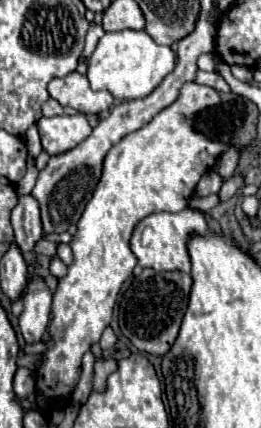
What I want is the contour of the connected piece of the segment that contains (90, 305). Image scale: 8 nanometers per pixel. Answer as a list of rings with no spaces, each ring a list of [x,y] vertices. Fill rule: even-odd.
[[[188,82],[182,86],[180,96],[174,104],[170,104],[160,114],[156,114],[144,128],[124,136],[106,154],[100,182],[94,190],[90,202],[86,204],[86,210],[78,222],[78,230],[74,234],[74,240],[70,242],[70,248],[74,252],[74,264],[70,264],[68,274],[58,280],[58,288],[56,288],[56,294],[52,300],[52,322],[48,326],[48,332],[54,338],[54,348],[44,352],[44,362],[38,368],[38,382],[36,382],[36,388],[46,398],[56,400],[56,402],[52,402],[52,406],[60,408],[64,404],[64,400],[60,400],[60,398],[66,398],[74,390],[78,376],[80,376],[82,354],[86,350],[90,350],[92,342],[100,340],[102,330],[110,324],[116,296],[118,296],[122,284],[126,282],[126,278],[132,274],[134,266],[138,264],[134,252],[130,250],[130,238],[132,238],[136,224],[144,216],[150,216],[154,212],[180,212],[180,210],[184,210],[188,206],[188,200],[190,200],[198,180],[202,178],[202,174],[208,172],[212,160],[216,160],[228,148],[228,142],[218,140],[218,138],[210,138],[210,136],[198,132],[194,126],[198,114],[204,108],[218,106],[220,102],[222,100],[220,100],[218,90],[214,90],[210,86],[196,84],[196,82]]]

